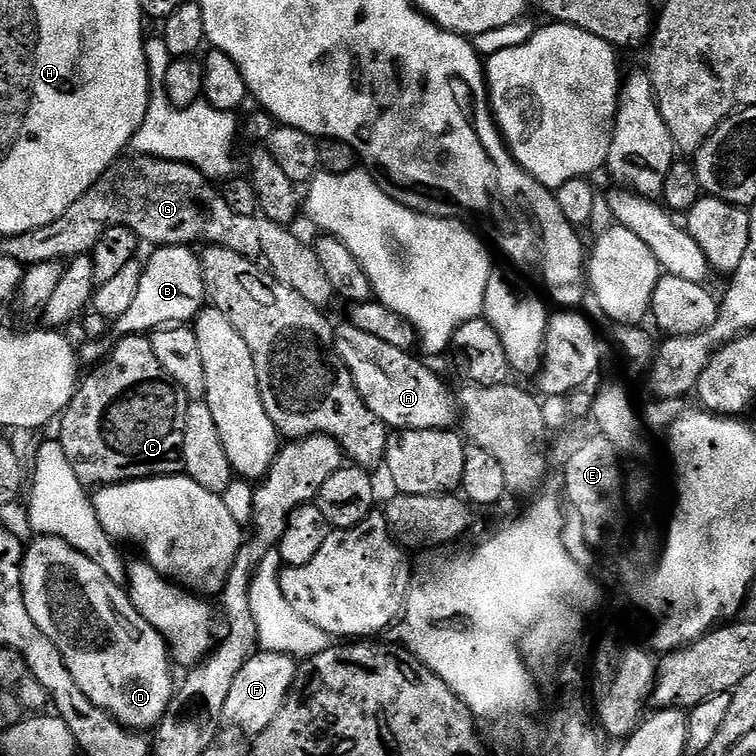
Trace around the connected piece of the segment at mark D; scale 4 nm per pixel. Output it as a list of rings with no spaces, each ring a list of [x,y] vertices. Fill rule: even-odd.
[[[37,535],[35,539],[32,545],[27,545],[24,565],[20,567],[24,601],[26,610],[30,610],[30,618],[34,618],[38,630],[42,630],[58,654],[62,654],[62,662],[66,662],[70,678],[74,678],[78,690],[82,690],[82,694],[86,694],[94,706],[110,714],[122,727],[137,734],[155,729],[163,723],[172,708],[174,695],[174,664],[167,644],[138,614],[127,591],[114,583],[106,570],[98,566],[98,562],[90,562],[86,554],[74,550],[57,536]]]

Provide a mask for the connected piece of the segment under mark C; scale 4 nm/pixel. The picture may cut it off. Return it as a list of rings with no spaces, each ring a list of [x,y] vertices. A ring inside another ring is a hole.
[[[147,335],[126,336],[117,339],[112,345],[112,352],[107,359],[98,363],[91,369],[88,377],[79,381],[76,393],[72,395],[72,401],[68,403],[62,415],[59,417],[60,433],[58,439],[62,450],[66,450],[66,458],[70,458],[70,466],[74,466],[74,474],[89,489],[95,490],[104,487],[105,484],[125,484],[131,480],[151,480],[154,476],[179,476],[184,472],[184,435],[186,434],[186,410],[189,406],[188,395],[177,386],[172,379],[162,370],[162,362],[154,358],[154,346]]]

